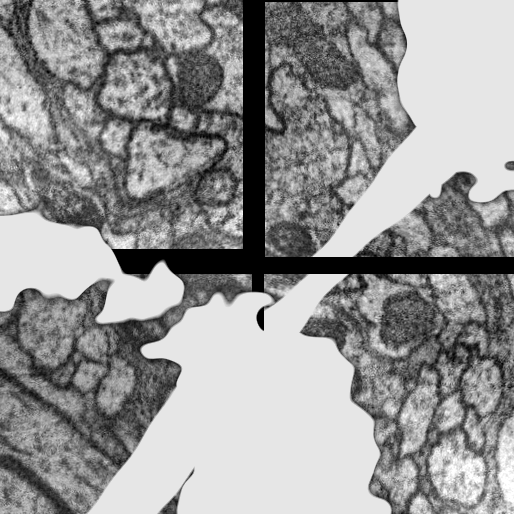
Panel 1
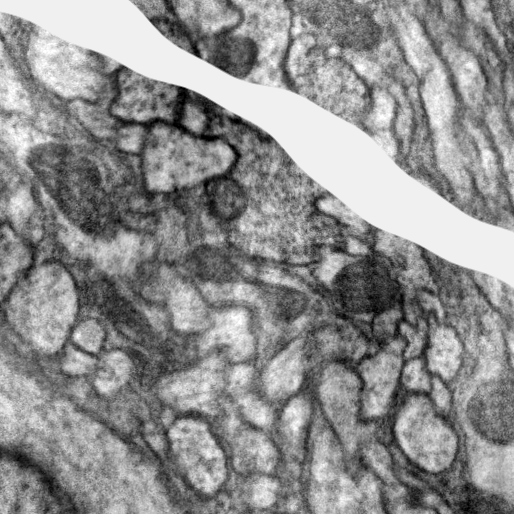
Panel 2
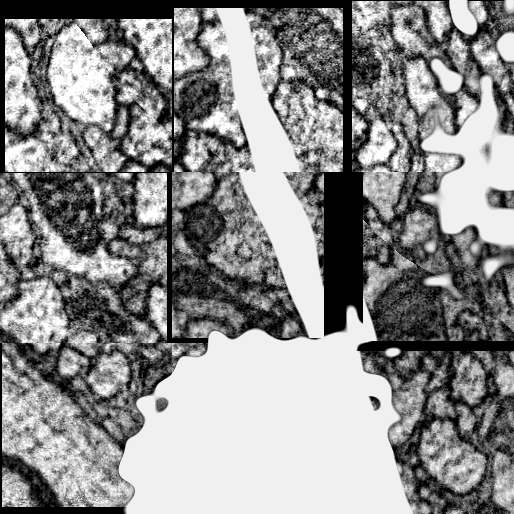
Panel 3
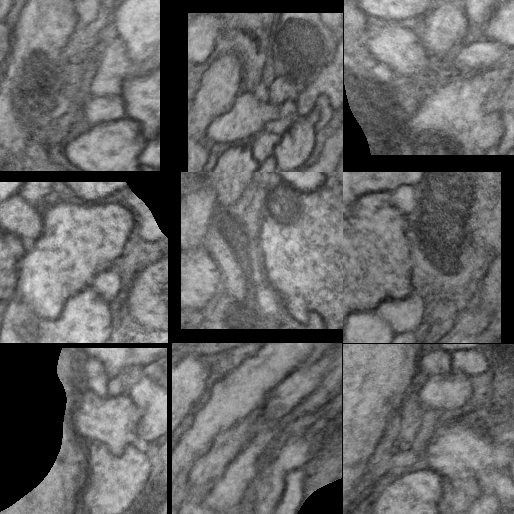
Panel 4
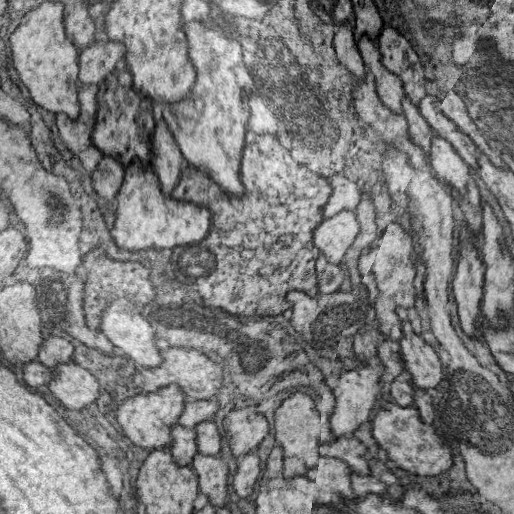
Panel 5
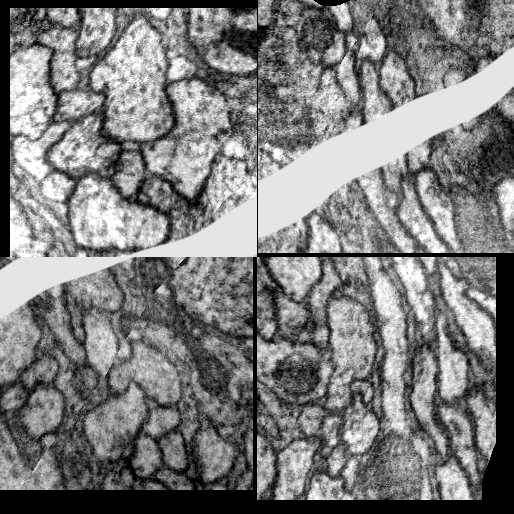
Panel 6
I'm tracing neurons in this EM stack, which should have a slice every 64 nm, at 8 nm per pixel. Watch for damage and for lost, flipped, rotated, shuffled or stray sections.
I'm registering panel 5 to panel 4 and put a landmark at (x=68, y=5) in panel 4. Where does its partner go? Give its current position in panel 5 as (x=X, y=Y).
(x=4, y=124)

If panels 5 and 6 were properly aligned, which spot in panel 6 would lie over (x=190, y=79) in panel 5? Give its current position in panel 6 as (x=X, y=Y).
(x=170, y=124)

